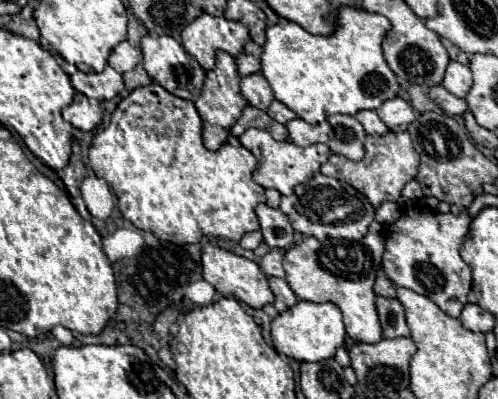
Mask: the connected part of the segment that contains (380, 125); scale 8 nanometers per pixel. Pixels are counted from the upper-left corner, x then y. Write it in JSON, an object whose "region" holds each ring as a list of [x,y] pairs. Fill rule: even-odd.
{"region":[[[360,110],[356,114],[356,120],[364,126],[364,130],[368,134],[386,134],[388,126],[380,120],[380,116],[374,110]]]}

